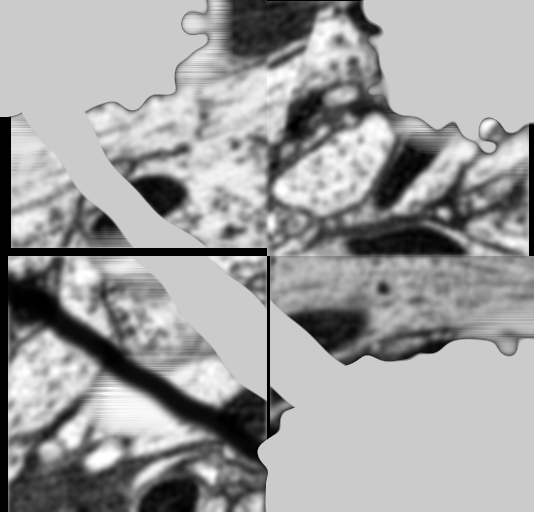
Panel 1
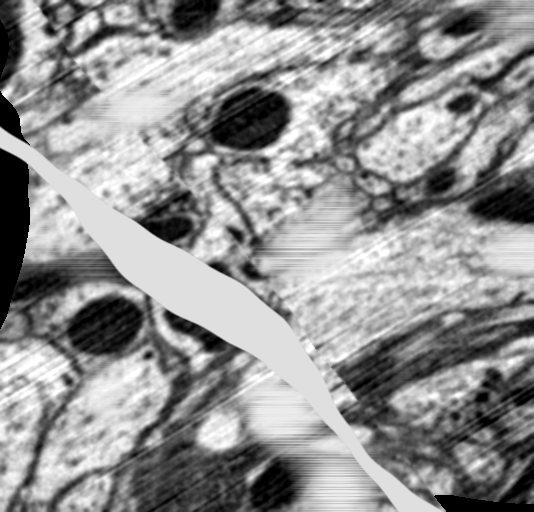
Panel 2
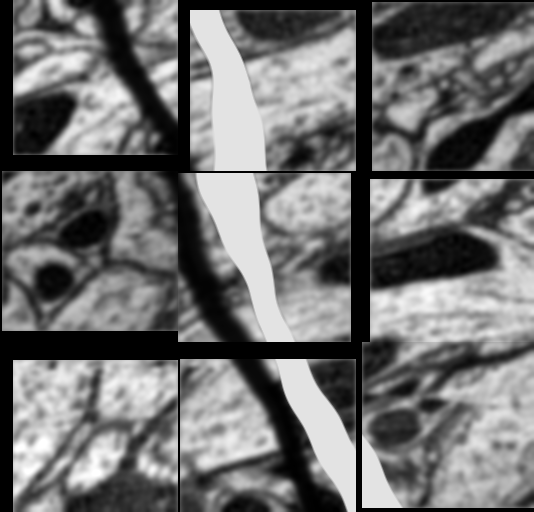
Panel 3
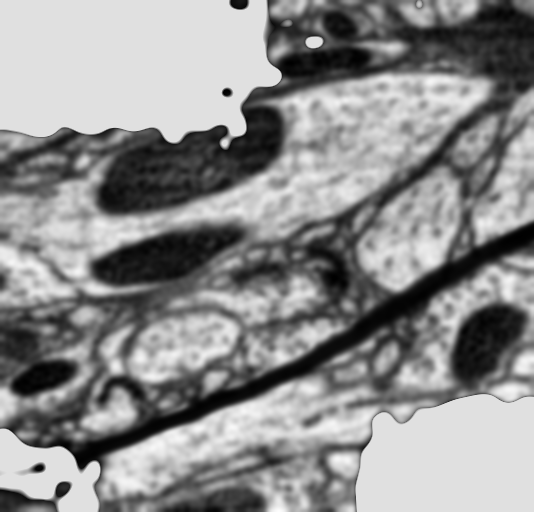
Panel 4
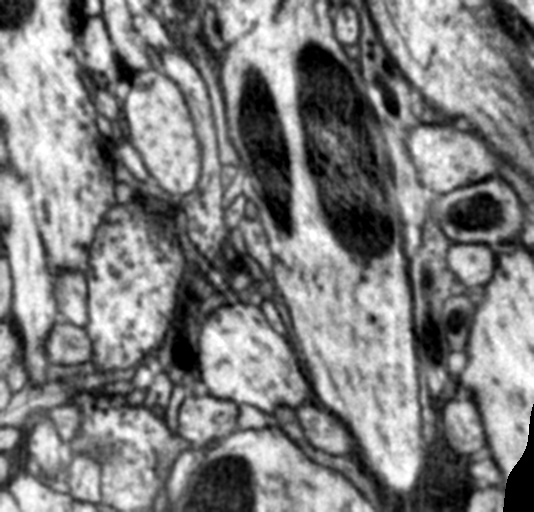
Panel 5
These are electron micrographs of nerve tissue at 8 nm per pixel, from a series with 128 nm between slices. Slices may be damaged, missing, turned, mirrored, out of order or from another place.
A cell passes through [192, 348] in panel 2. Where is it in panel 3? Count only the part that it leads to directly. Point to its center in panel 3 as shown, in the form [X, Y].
[135, 241]

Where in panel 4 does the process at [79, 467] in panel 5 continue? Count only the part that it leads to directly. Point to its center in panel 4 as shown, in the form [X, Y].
[530, 359]

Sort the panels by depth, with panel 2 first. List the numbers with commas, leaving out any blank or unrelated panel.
2, 1, 3, 4, 5

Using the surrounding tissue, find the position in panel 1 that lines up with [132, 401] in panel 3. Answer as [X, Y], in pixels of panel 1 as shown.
[38, 392]

